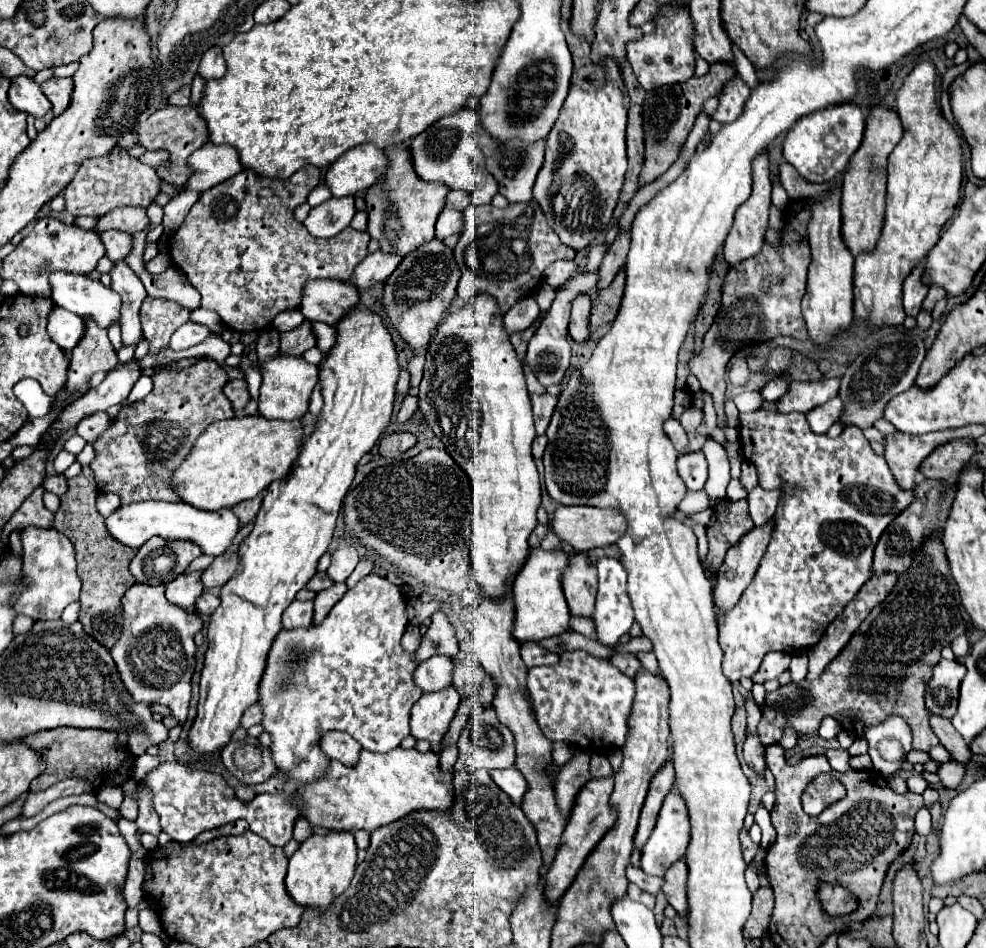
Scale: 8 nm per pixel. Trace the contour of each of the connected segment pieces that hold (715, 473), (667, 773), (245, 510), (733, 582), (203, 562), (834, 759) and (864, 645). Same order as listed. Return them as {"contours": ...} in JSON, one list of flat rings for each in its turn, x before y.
{"contours":[[[708,438,702,452,710,466,710,474,708,474,704,490,710,498,722,498,726,496,726,486,730,482,730,462,728,462,726,450,718,442]],[[668,762,652,778,652,784,650,784,650,790,648,790,648,796,646,796,646,802,644,802,644,808,640,812,640,822,638,822,638,828,636,828,636,834,634,834,634,846,638,850,642,850,642,846,650,838,650,834,654,830,654,822,656,822,658,810,662,806,662,800,672,790,672,784,674,784,674,770,672,770,672,762]],[[262,494,260,496,256,496,256,498,252,498,252,500,244,500,244,502,240,502,240,504,236,504,232,510,234,510,234,514,240,518,240,522,242,524,248,524,256,514,258,514,258,510,260,510,260,504,262,504]],[[774,520,766,522,764,526,754,526,740,538,738,544,734,544,728,550,726,560,718,570,714,586,714,598,722,612,730,610,740,600,740,594,752,582,758,564,768,548,772,530,774,530]],[[202,554,191,562,190,566,188,566,188,568,183,572,183,574,188,574,193,571,203,571,211,564,211,561,213,559,214,557,212,556]],[[831,749,826,751,825,756,828,758,832,770,846,772,851,769,849,765,850,754,848,751]],[[938,532,930,534,924,538,924,544,920,544,920,550,914,554,912,564,906,568,906,572,898,576,898,582,894,584,886,600,880,602,876,608,872,608,872,612,854,632,850,642,824,668,824,674,816,682,808,680,800,684,790,682,786,686,780,686,776,692,768,692,764,704,764,716,758,724,758,734,762,744,770,746,778,742,782,738,782,730,786,724,792,724,796,732,816,732,824,716,836,718,842,724,842,728,856,738,862,738,864,726,882,724,888,716,902,716,912,730,914,750,928,752,932,746,938,744,938,738,930,728,930,718,924,708,924,686,932,676,932,668,940,660,940,650,948,646,956,636,966,634,966,628,968,628,968,612,962,608,958,586,952,580,950,566,946,560,946,550,942,546,942,536]]]}

